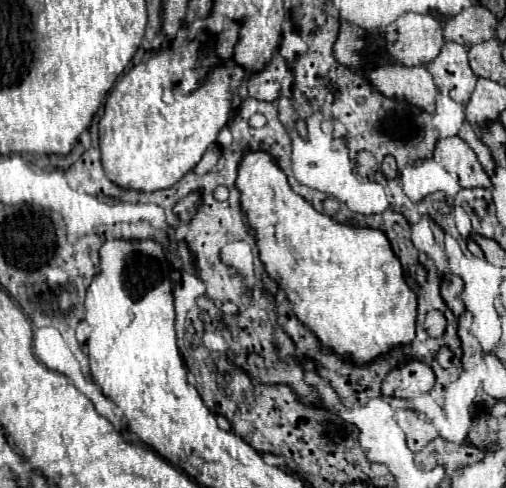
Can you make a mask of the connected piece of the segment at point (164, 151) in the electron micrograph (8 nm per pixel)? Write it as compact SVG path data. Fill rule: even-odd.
M230 21L216 45L216 53L224 59L224 65L210 71L204 87L188 97L174 93L174 85L182 77L184 69L194 67L194 61L198 59L198 41L188 41L184 31L178 33L174 45L162 47L158 55L150 57L146 63L134 65L117 81L99 121L102 167L114 185L152 193L168 189L196 167L204 151L217 140L218 133L228 123L230 99L244 81L244 69L230 61L236 41L238 23ZM168 91L174 93L174 101L170 105L164 101L164 93Z

